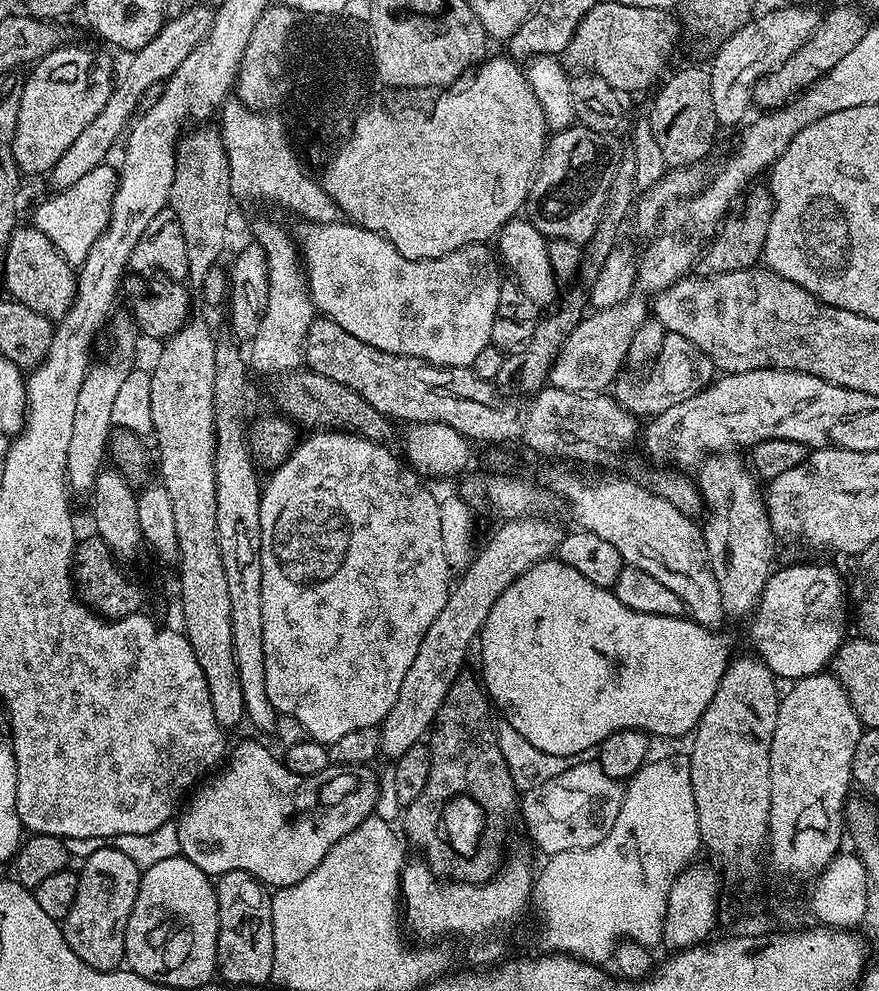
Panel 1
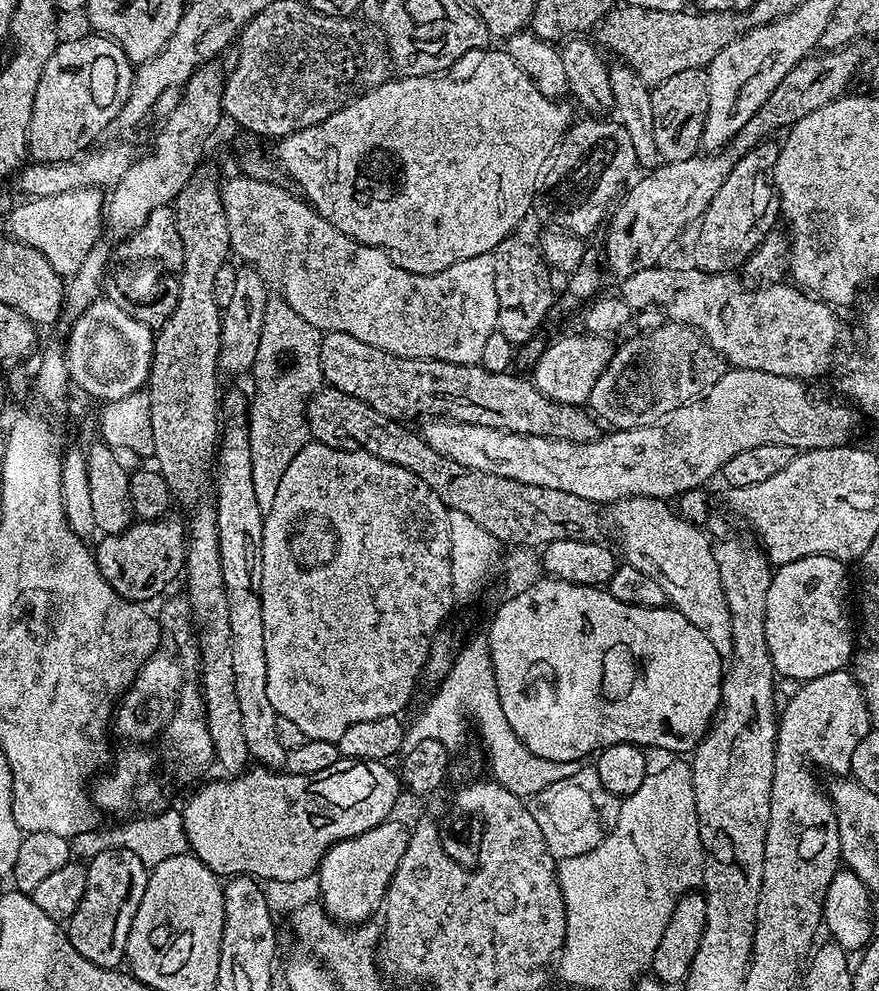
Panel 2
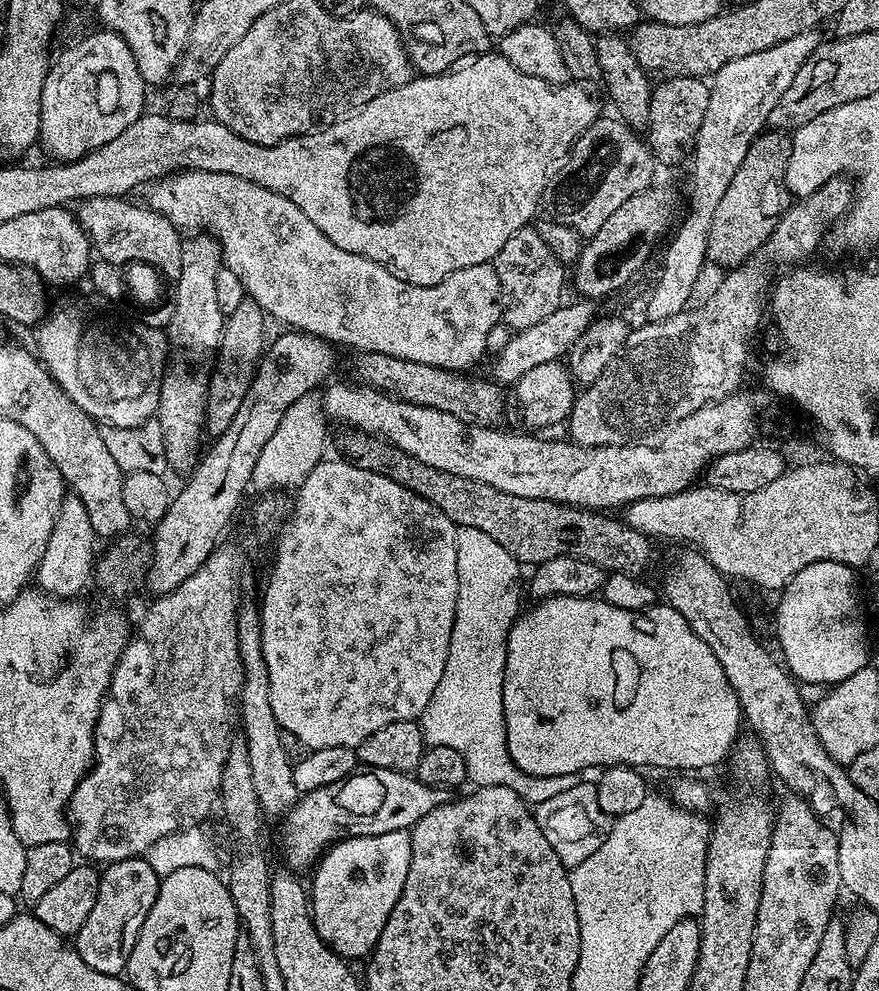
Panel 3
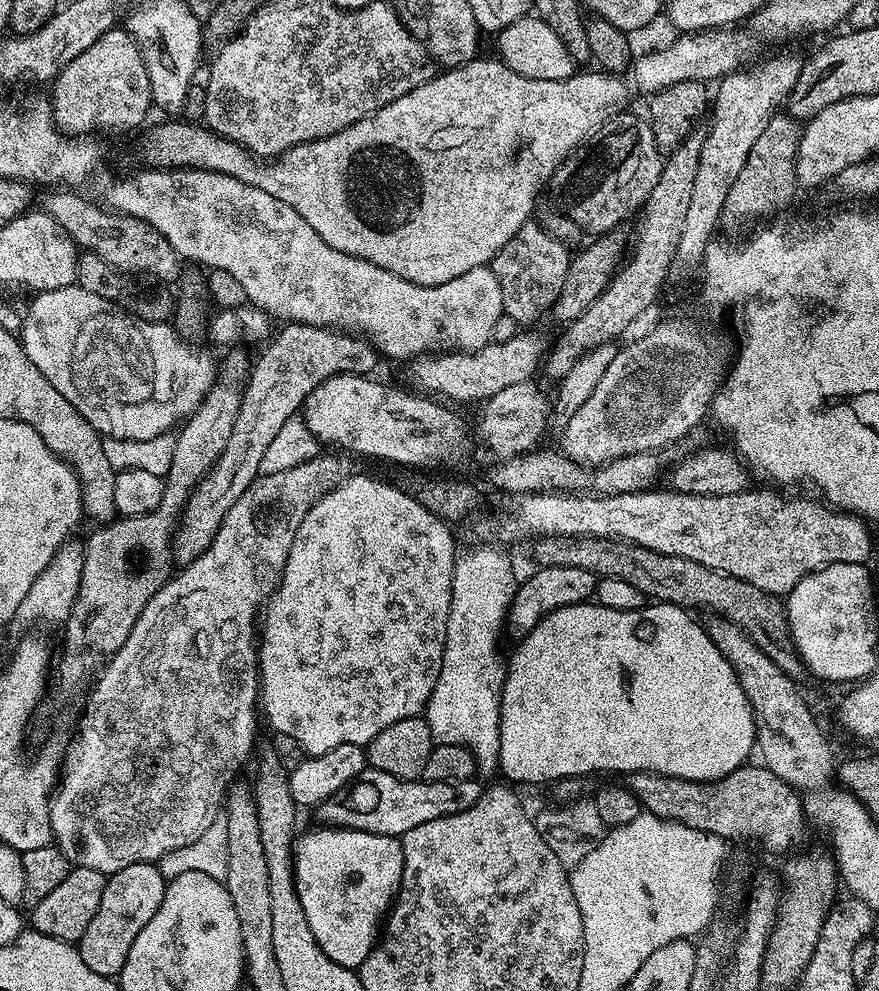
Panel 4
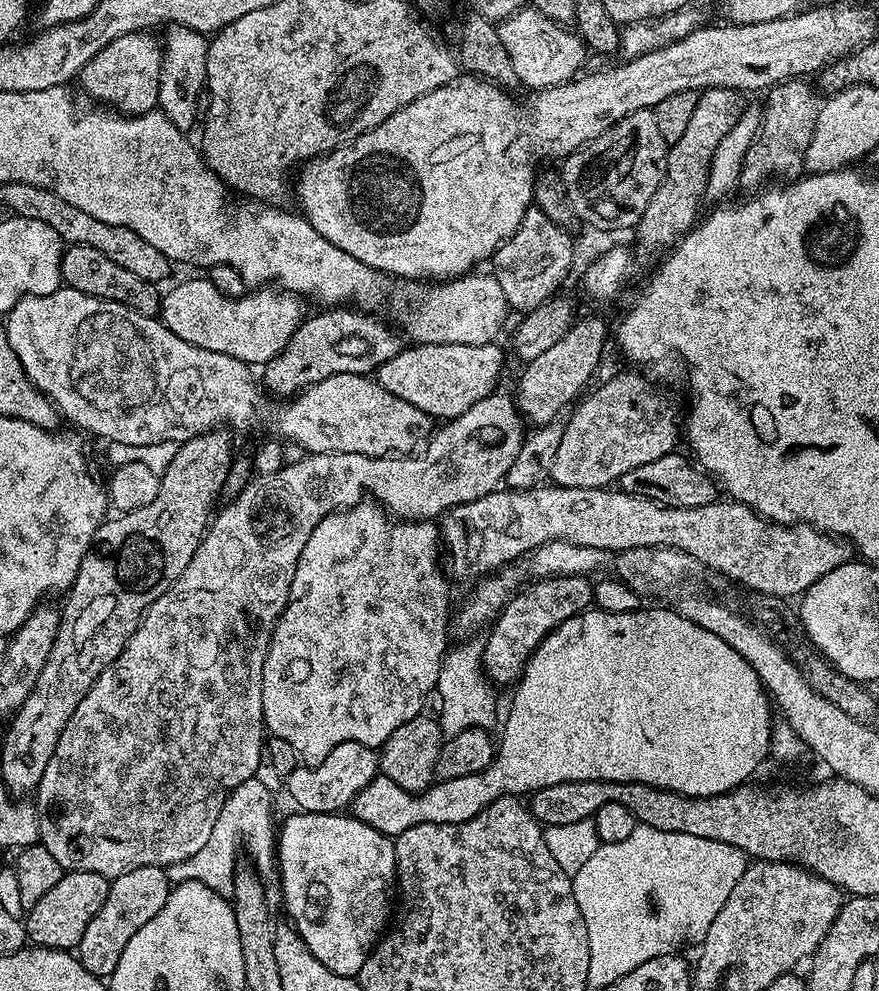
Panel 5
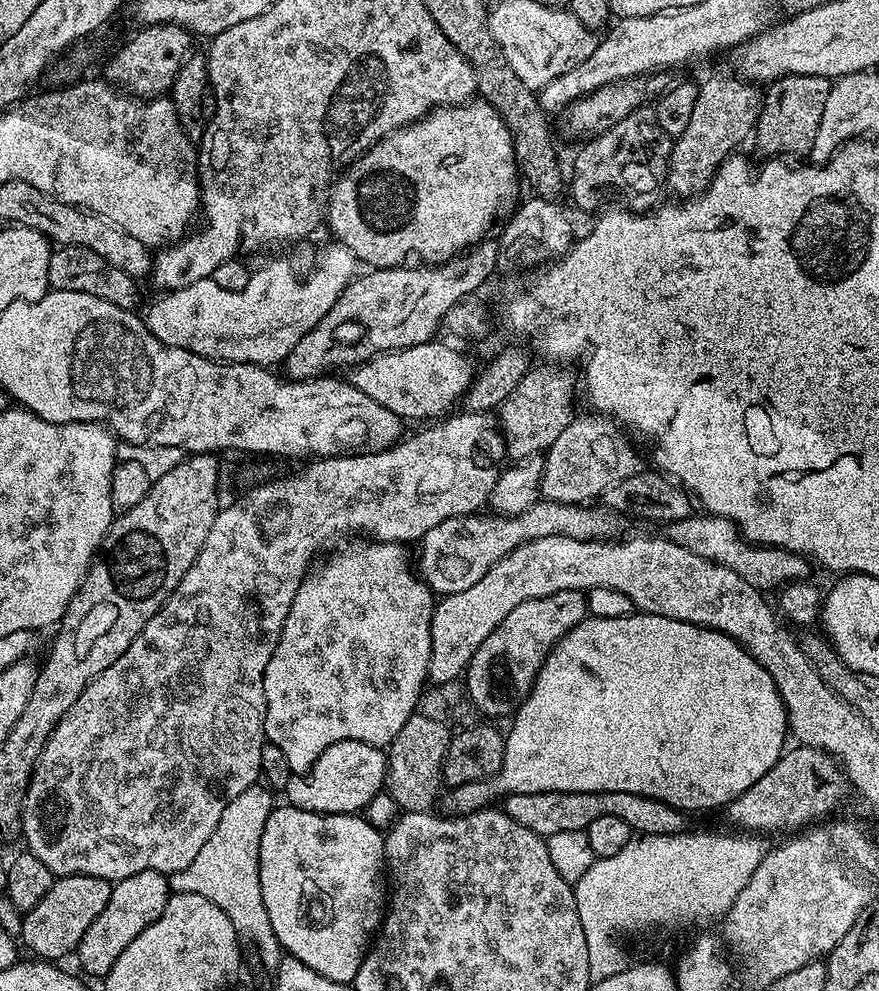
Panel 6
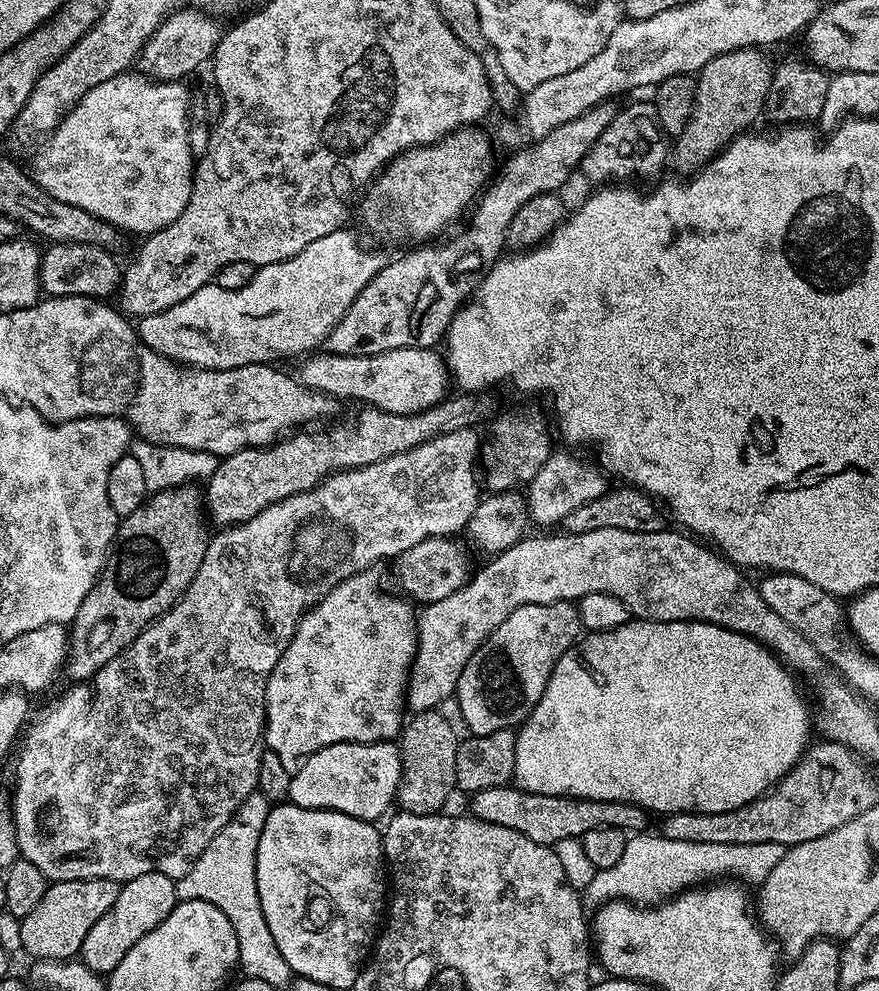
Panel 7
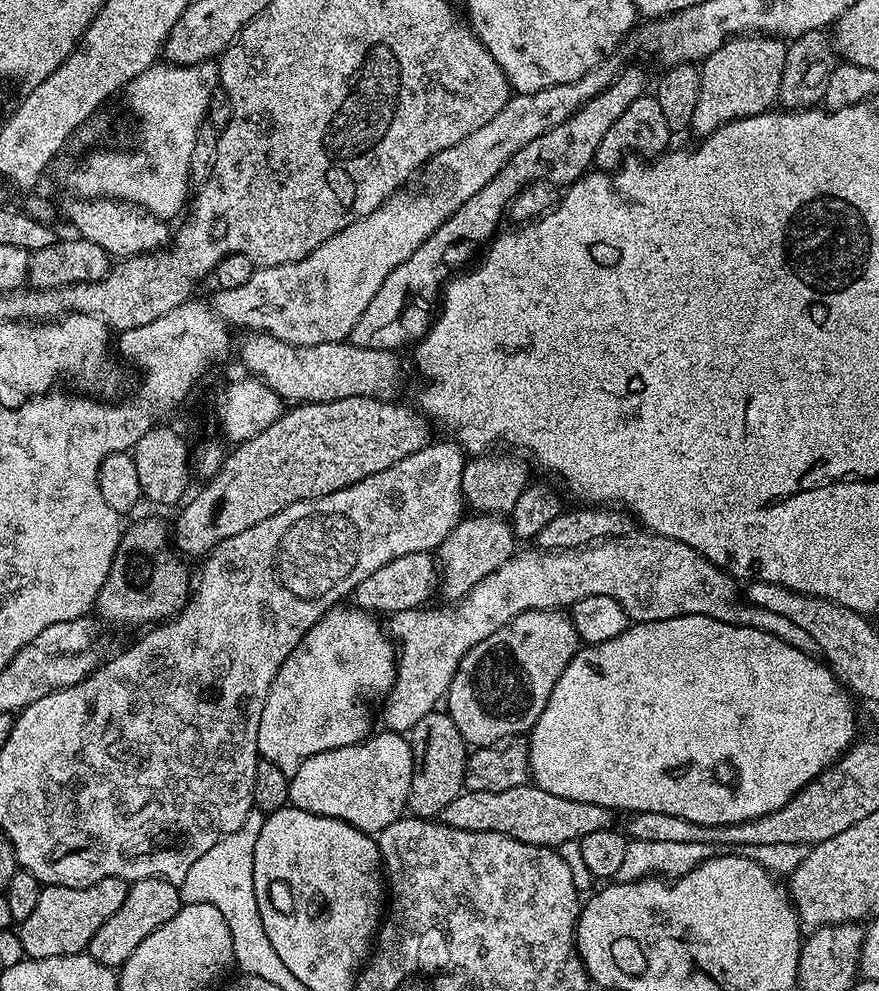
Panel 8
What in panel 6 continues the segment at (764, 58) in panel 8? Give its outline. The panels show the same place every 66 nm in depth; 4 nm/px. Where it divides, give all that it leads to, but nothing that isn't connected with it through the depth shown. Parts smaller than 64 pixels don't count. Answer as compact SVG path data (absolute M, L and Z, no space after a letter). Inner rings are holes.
M735 74L729 76L712 76L708 81L703 81L698 90L698 103L690 113L690 123L682 134L672 140L672 153L668 159L667 191L672 191L676 198L691 198L707 190L720 169L721 164L737 151L736 148L743 142L744 136L751 137L756 131L756 123L760 117L760 101L762 92L757 85L741 80Z

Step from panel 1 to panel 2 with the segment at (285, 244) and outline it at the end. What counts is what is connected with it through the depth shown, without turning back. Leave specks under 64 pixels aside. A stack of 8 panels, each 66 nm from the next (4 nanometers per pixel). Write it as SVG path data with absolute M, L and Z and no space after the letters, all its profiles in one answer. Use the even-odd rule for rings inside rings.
M280 296L269 297L266 315L263 318L261 341L258 342L257 357L250 373L254 378L254 394L251 393L248 403L248 437L251 446L251 474L253 475L254 494L257 495L258 506L267 513L274 506L278 485L282 480L290 462L311 441L311 427L307 419L307 405L312 395L324 386L324 360L319 357L322 352L322 334L319 329L310 326L304 318L289 306ZM294 357L293 374L282 374L282 358Z

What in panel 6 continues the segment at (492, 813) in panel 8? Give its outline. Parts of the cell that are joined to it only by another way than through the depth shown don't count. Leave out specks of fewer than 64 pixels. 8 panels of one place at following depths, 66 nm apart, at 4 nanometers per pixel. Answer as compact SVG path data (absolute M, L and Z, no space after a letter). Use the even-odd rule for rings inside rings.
M539 792L538 794L514 794L502 800L502 811L510 814L514 822L534 830L534 834L545 838L567 831L584 832L590 822L609 816L618 818L630 826L633 833L641 836L678 836L685 831L685 813L661 800L646 798L638 794L621 792Z

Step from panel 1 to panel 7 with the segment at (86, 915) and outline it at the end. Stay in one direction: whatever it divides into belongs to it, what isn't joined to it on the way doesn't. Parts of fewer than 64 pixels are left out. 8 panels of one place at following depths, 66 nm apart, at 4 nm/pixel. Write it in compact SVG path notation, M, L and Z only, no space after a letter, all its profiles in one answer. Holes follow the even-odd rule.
M161 872L138 874L138 878L123 881L118 890L118 898L114 898L114 906L110 906L110 910L106 910L106 914L94 922L90 934L86 934L86 942L82 942L80 947L79 959L95 972L112 972L114 966L126 958L128 951L141 938L146 938L146 934L150 934L150 930L154 930L154 926L158 926L158 922L162 922L170 910L174 910L177 902L176 881Z

